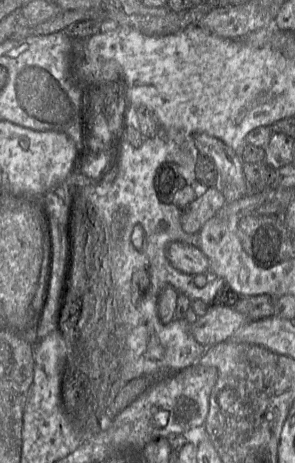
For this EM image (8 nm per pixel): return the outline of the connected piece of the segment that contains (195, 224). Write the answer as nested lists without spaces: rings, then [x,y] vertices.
[[[208,188],[181,213],[182,229],[191,235],[197,235],[201,227],[226,205],[226,200],[217,188]]]

